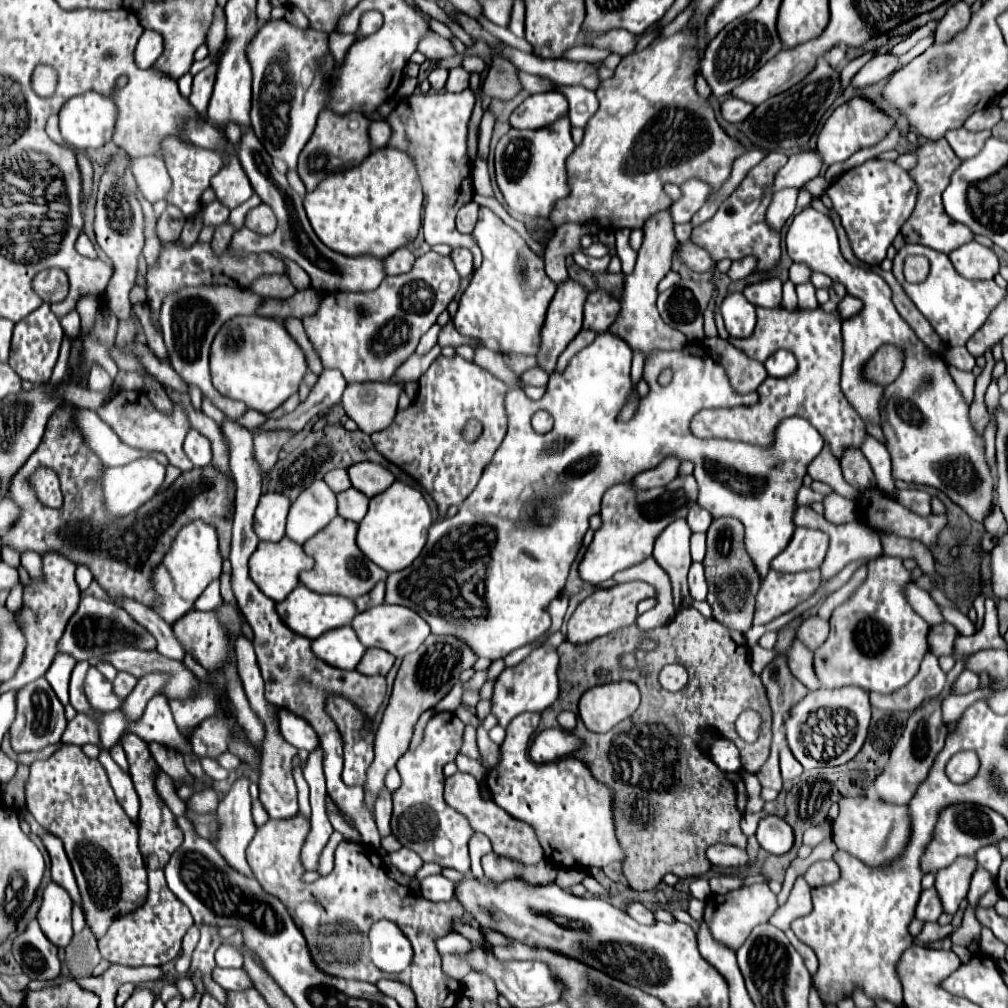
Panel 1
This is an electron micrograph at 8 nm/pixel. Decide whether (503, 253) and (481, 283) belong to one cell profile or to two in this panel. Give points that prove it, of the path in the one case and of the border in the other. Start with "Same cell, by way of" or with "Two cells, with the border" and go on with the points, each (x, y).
Same cell, by way of (499, 271)

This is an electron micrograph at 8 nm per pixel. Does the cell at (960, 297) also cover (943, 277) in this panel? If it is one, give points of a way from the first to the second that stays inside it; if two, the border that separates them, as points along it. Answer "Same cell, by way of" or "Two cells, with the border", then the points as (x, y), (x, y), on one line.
Same cell, by way of (962, 287)

